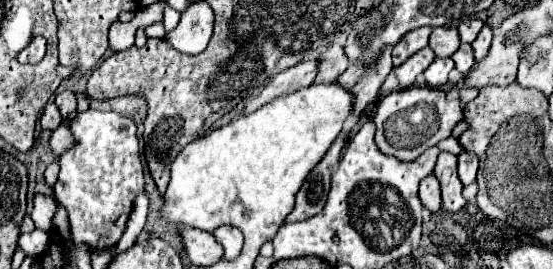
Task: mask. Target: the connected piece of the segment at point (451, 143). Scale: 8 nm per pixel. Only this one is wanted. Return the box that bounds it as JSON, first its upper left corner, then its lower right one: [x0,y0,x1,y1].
[437,137,463,155]

